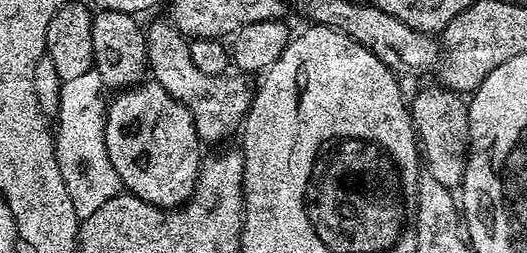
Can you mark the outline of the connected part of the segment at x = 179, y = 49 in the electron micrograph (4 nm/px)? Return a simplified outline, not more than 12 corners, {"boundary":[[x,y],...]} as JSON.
{"boundary":[[169,20],[147,25],[153,81],[188,108],[203,143],[235,137],[246,78],[208,76]]}

